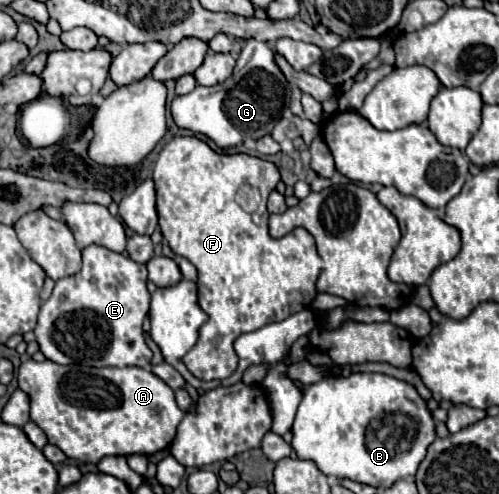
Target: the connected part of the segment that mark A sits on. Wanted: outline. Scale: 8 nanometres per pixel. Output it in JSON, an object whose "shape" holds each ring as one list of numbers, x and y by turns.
{"shape":[[27,360,17,372,19,388,31,400,31,420,47,434,47,440,63,450,71,460,97,464,103,456,153,454,171,444,177,424,185,412,179,410,173,390,153,372,125,366,125,368,87,368,87,366,59,366,51,360]]}

